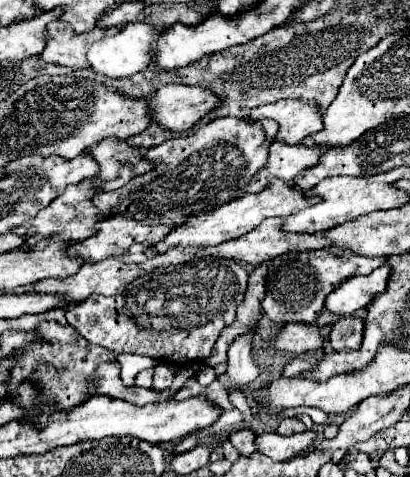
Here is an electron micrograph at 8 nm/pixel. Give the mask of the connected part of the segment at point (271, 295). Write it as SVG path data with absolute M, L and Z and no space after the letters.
M316 249L316 251L304 251L304 253L288 253L274 257L268 263L268 277L266 277L266 297L262 301L262 309L268 315L272 323L286 325L286 323L314 323L322 309L324 299L328 293L332 293L342 281L356 277L356 275L368 275L376 267L384 265L386 259L368 259L360 255L350 257L336 257L328 249Z

